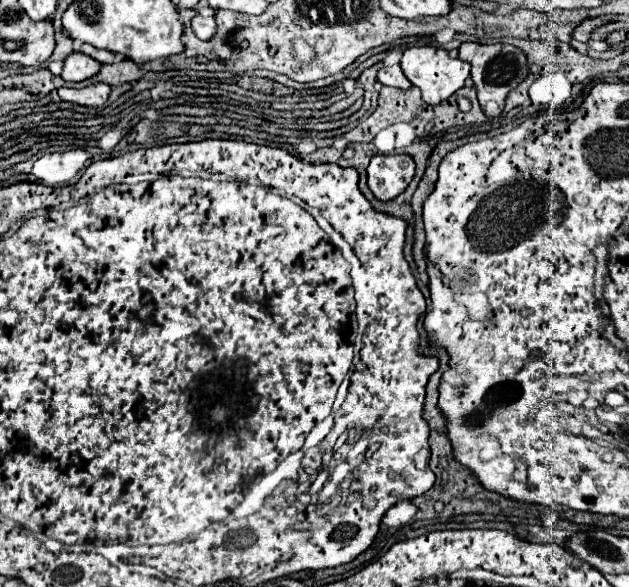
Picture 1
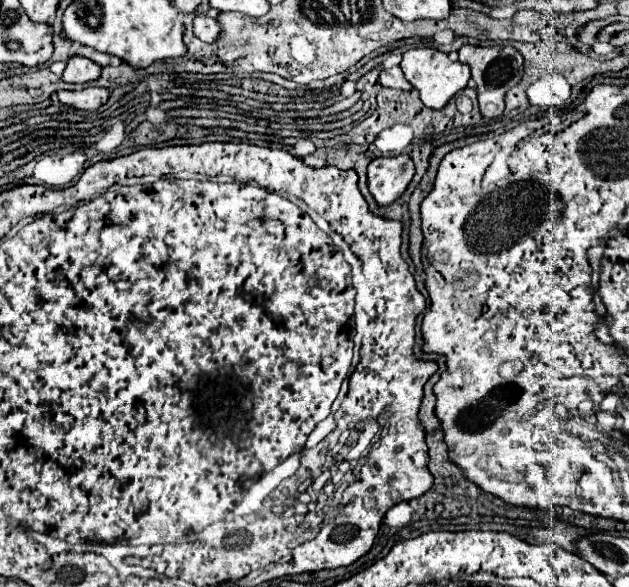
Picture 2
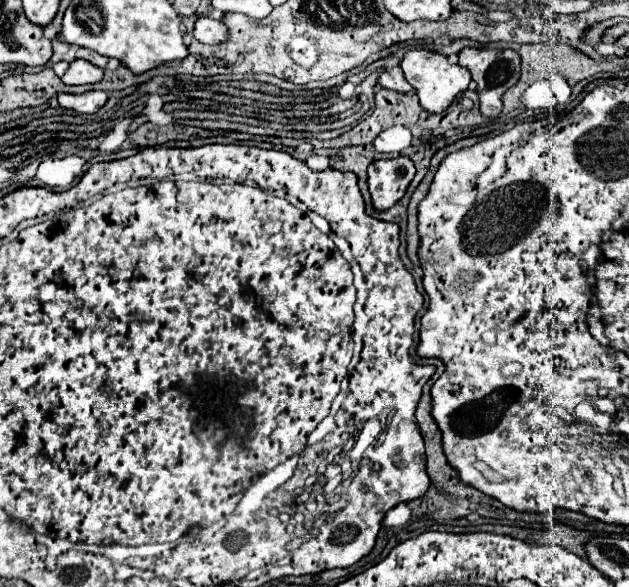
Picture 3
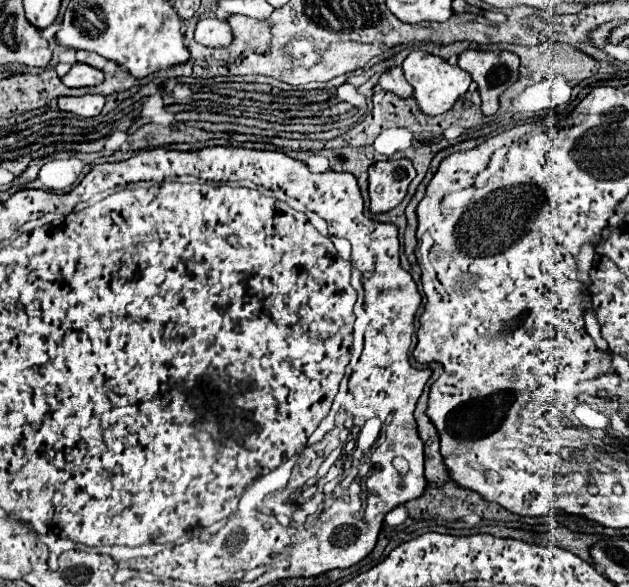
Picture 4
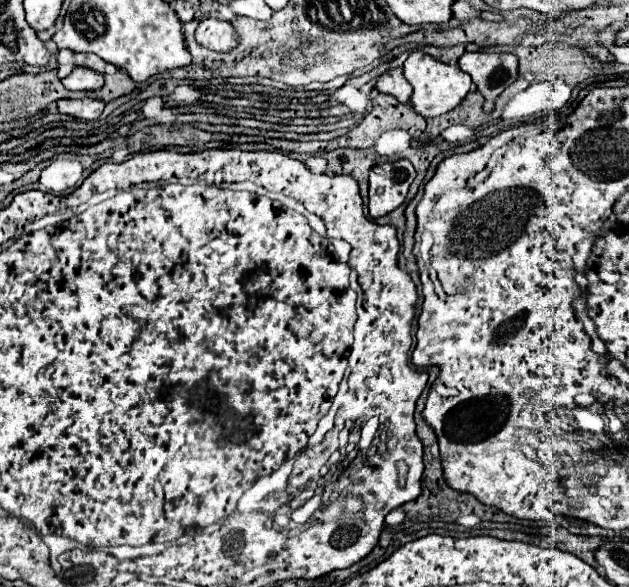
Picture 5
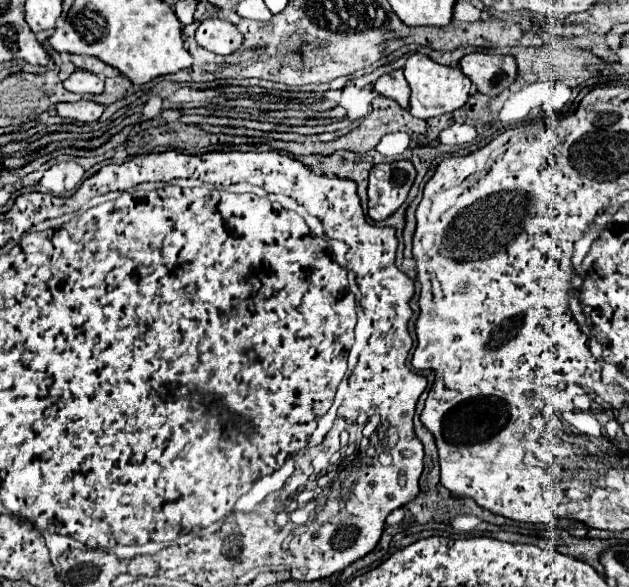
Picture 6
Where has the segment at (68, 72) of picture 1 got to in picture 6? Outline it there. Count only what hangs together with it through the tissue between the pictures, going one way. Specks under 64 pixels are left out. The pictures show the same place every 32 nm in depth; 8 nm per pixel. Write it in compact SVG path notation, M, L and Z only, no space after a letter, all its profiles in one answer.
M76 70L66 82L64 88L70 92L78 92L78 94L102 94L104 92L104 82L90 72L84 70Z

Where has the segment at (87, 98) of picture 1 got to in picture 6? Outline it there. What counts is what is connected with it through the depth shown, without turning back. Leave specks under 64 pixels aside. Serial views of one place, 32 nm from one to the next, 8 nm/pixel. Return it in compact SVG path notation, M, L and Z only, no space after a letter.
M80 100L80 102L68 102L68 104L58 104L56 112L60 118L68 118L72 122L80 122L80 124L90 124L96 122L102 112L104 106L96 104L96 102L88 102L88 100Z

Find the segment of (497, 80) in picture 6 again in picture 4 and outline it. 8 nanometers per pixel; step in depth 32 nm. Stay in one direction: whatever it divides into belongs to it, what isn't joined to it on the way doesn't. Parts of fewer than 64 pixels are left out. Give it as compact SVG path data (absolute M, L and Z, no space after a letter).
M466 50L458 58L458 66L466 70L478 84L482 96L482 112L486 116L498 110L500 94L518 80L520 58L512 52Z

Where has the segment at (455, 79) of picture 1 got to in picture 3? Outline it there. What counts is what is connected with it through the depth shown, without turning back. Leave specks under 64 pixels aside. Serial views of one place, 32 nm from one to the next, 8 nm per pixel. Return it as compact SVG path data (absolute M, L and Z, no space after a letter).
M410 50L410 52L406 52L400 66L404 70L406 80L414 86L418 100L420 100L420 106L426 112L432 112L432 114L444 112L462 92L466 92L466 88L470 84L470 72L466 68L452 64L446 56L430 52L430 50Z

